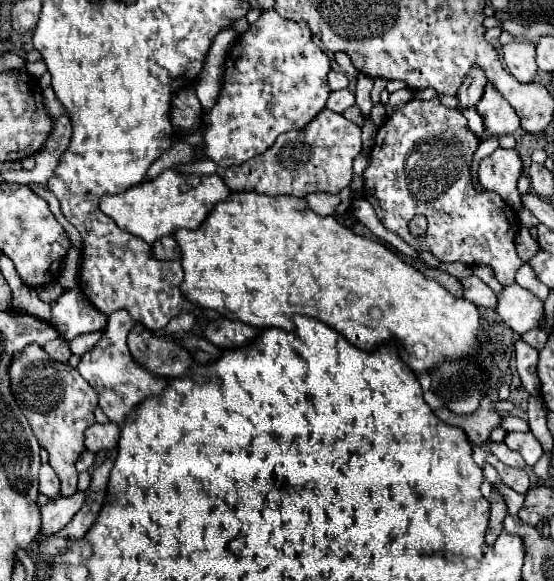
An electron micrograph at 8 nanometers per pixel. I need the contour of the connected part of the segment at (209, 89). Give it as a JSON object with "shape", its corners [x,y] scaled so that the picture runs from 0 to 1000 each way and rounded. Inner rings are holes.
{"shape":[[[422,50],[401,53],[386,67],[386,77],[379,81],[379,88],[372,95],[368,119],[354,139],[354,164],[357,164],[368,191],[386,184],[386,177],[394,174],[397,136],[401,136],[401,108],[404,108],[408,91],[419,84],[419,74],[426,64],[430,64],[430,57]]]}

